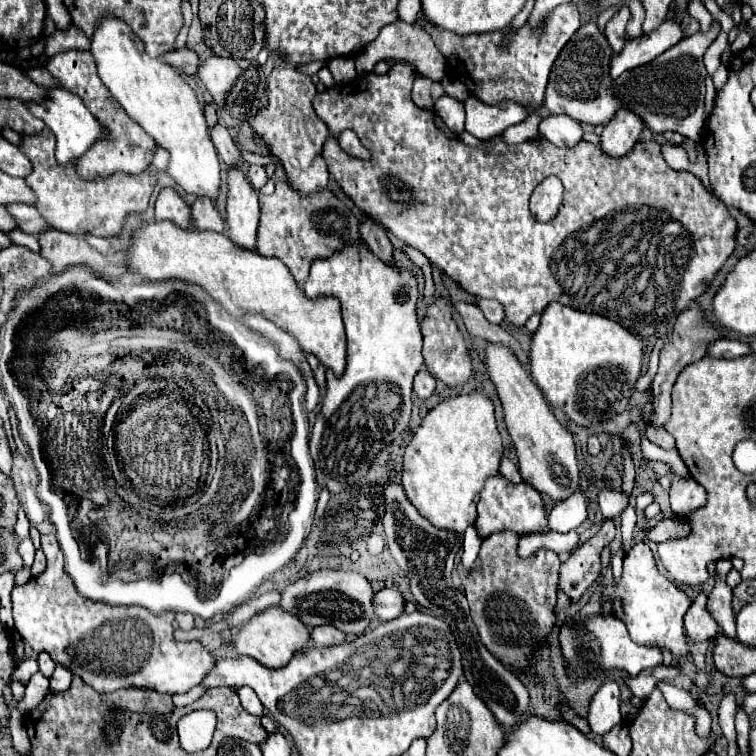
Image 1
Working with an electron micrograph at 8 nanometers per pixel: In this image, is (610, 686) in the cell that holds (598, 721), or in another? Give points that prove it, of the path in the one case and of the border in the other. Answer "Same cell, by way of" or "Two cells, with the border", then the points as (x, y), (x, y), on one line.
Same cell, by way of (603, 715), (606, 699)

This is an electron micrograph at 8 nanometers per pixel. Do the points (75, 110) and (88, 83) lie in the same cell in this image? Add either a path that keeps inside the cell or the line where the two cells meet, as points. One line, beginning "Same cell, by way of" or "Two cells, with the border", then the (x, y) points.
Two cells, with the border (58, 86), (71, 93), (75, 93), (75, 95), (79, 95), (87, 109), (89, 109), (104, 129), (104, 137), (96, 140), (74, 164)

